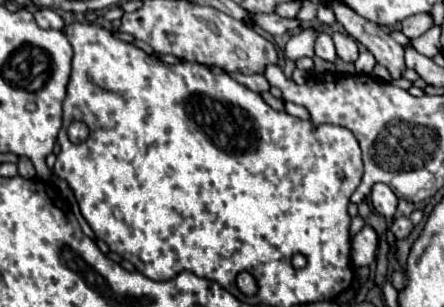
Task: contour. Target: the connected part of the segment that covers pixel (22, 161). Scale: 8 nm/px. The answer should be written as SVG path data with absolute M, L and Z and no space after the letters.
M19 157L17 167L19 167L19 175L23 175L25 179L33 179L33 177L35 177L35 167L33 167L31 159L27 159L27 157Z

